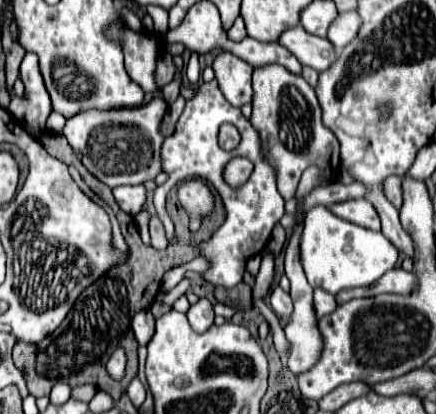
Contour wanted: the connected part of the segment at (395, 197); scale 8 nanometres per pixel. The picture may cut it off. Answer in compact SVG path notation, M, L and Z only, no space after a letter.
M389 177L387 183L385 183L385 193L387 193L387 199L389 199L397 209L401 209L401 205L403 205L401 177Z

